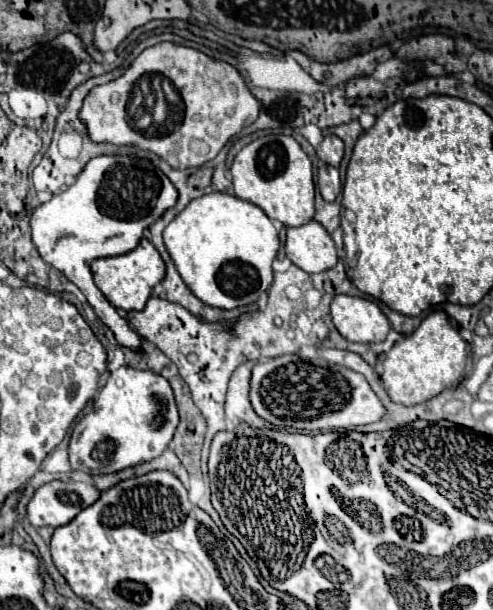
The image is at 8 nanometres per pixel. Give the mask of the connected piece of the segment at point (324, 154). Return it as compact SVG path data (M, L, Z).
M328 133L324 137L324 141L316 147L316 153L324 163L328 163L332 167L338 167L340 161L342 161L342 155L344 155L344 143L342 143L340 137Z

